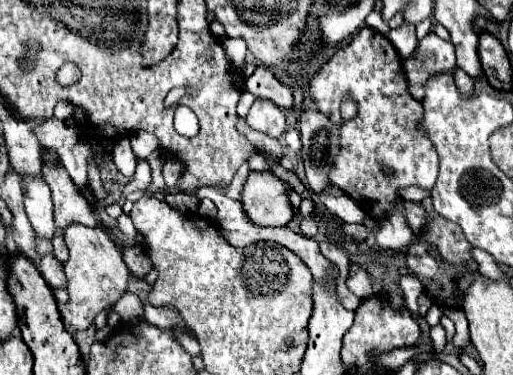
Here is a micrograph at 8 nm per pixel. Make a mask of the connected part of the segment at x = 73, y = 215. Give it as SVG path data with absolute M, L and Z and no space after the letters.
M42 150L42 176L52 190L56 228L62 230L72 222L96 226L92 208L88 208L90 202L78 192L66 168L60 164L58 154L52 150Z

